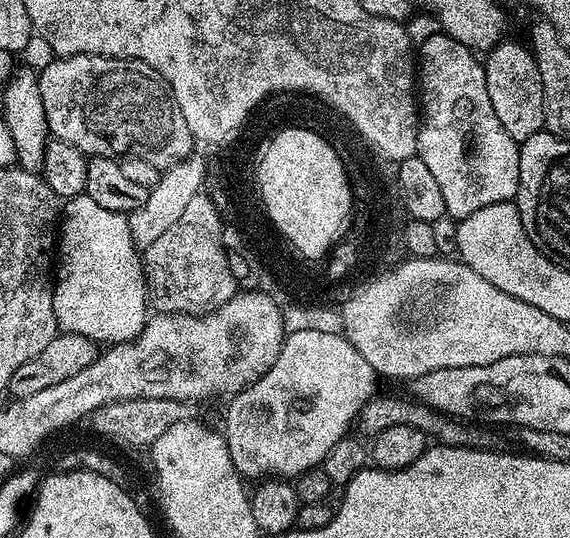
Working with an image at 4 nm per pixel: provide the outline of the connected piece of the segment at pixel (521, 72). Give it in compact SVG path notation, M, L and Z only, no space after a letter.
M499 41L484 56L487 97L491 97L491 109L499 117L499 125L515 140L531 137L545 126L545 98L543 81L533 60L533 52L524 42Z

